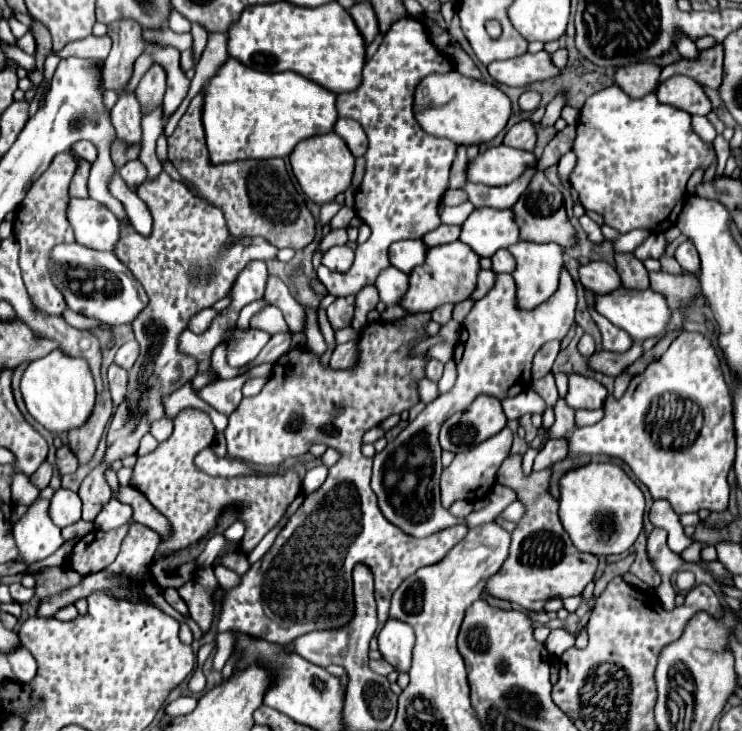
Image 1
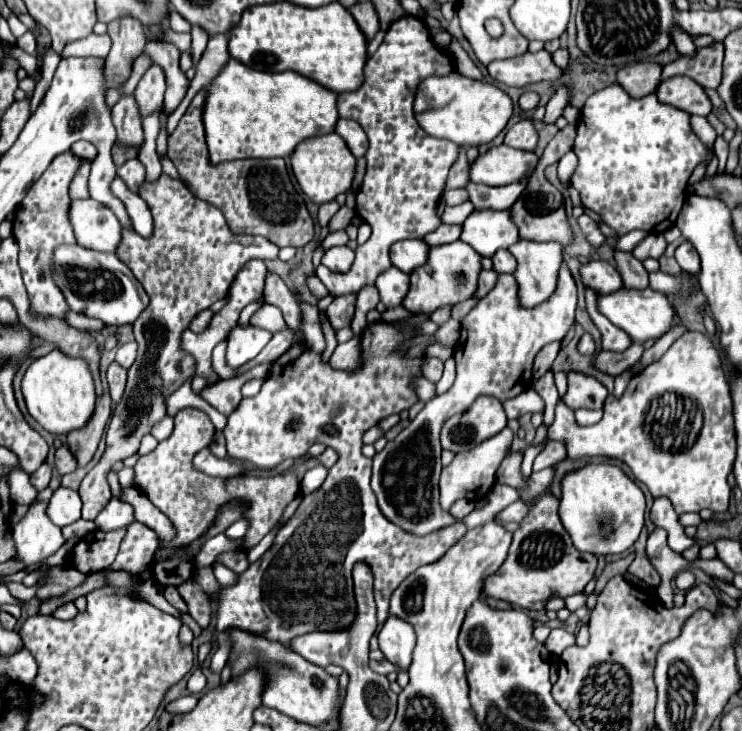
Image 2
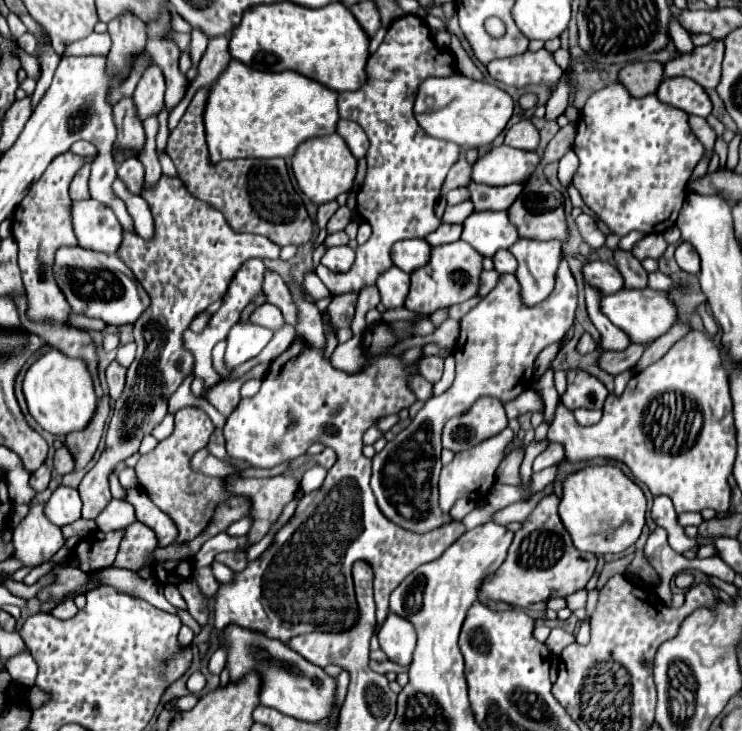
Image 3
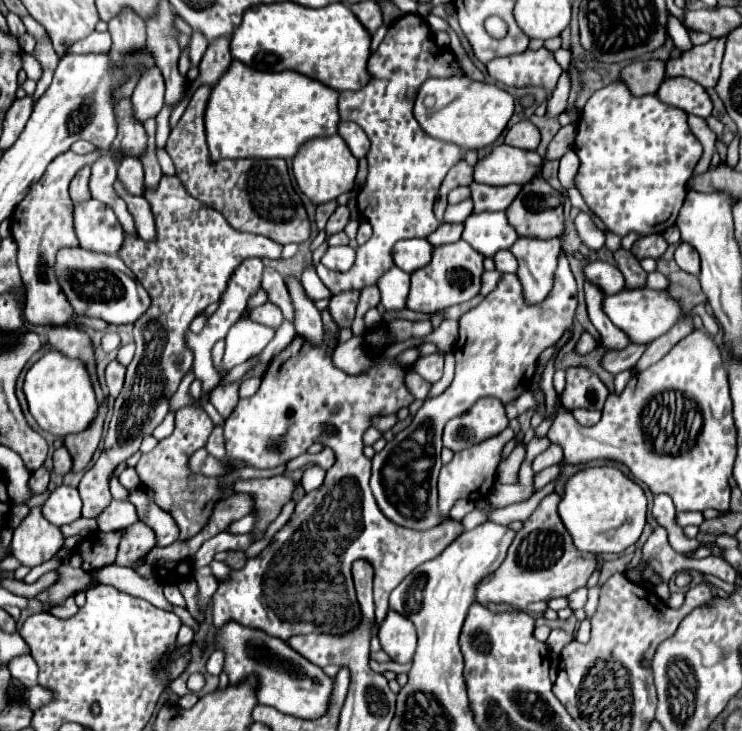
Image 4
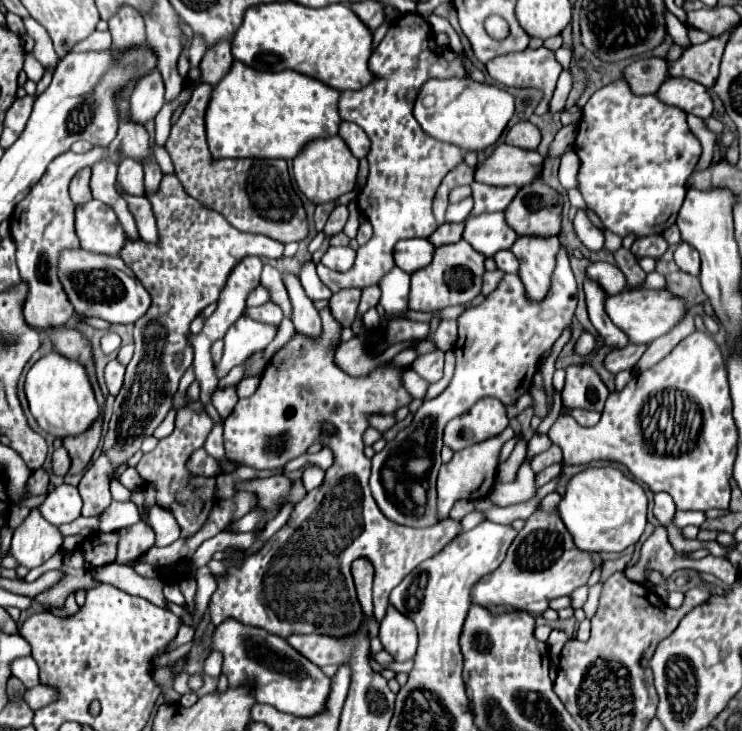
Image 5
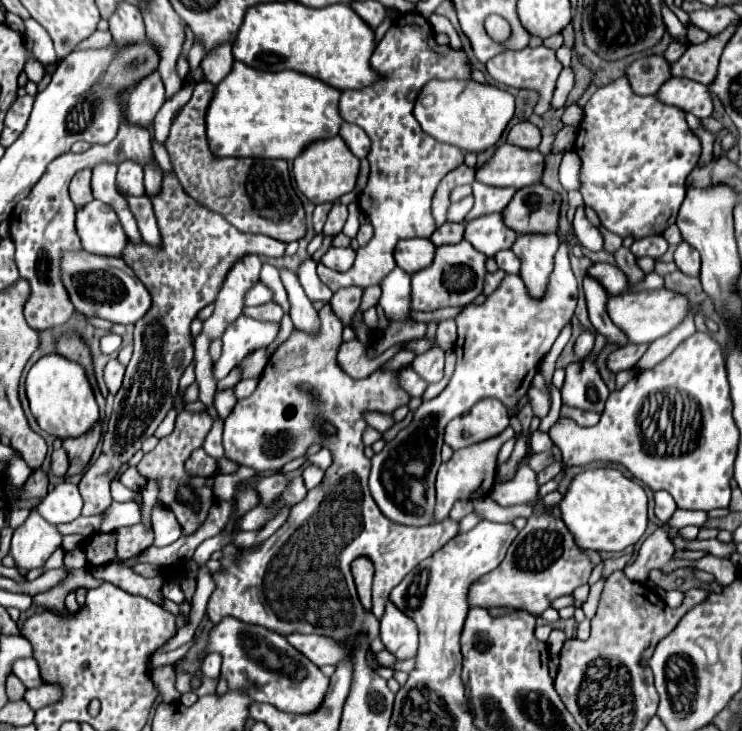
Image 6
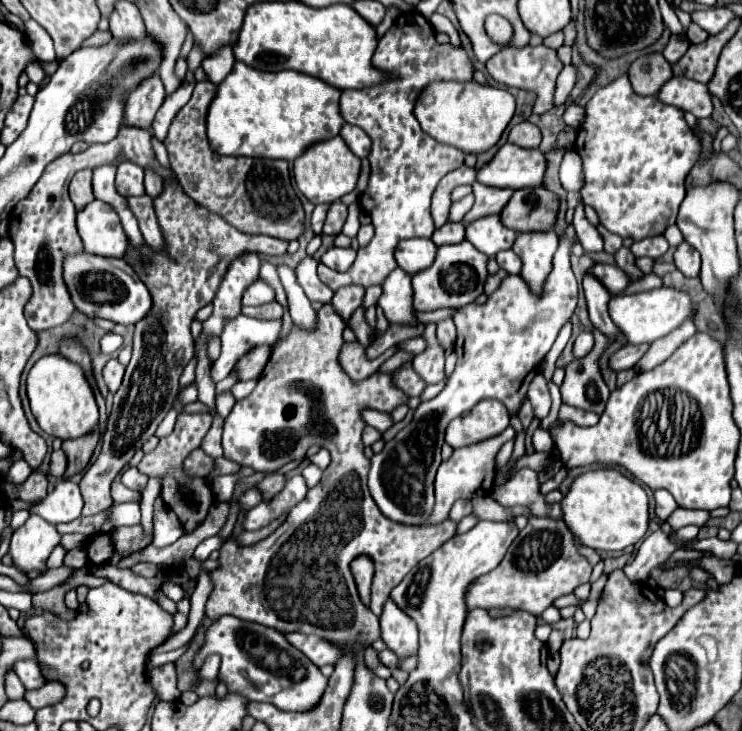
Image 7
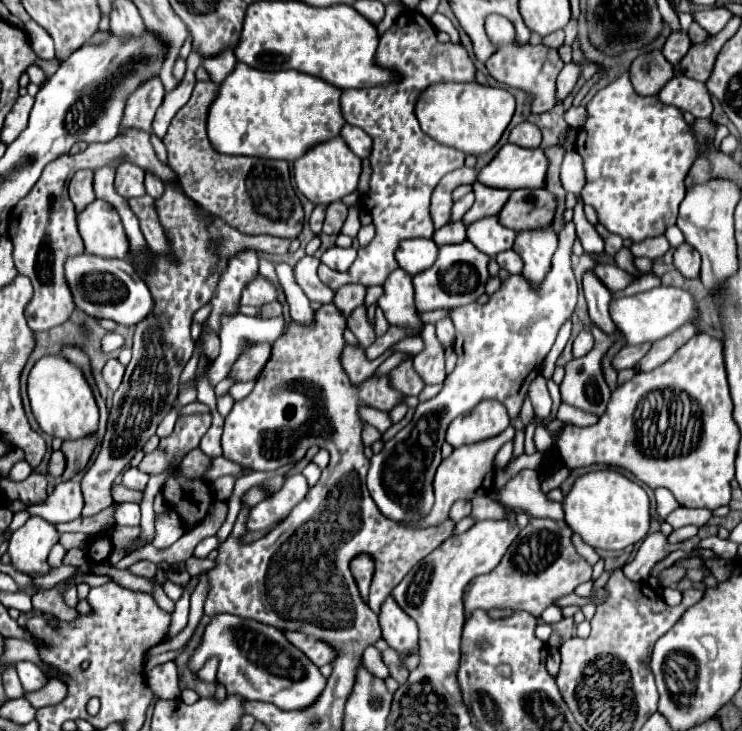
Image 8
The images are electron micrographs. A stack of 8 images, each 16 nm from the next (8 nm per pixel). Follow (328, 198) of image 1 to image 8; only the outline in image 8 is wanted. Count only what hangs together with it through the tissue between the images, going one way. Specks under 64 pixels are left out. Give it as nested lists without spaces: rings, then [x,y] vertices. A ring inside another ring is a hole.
[[[340,136],[328,140],[326,144],[314,146],[312,150],[308,150],[308,154],[304,154],[304,158],[298,158],[294,162],[296,186],[316,206],[318,204],[326,206],[352,194],[358,188],[360,172],[362,172],[362,160],[352,154],[352,150],[346,146],[346,142]]]

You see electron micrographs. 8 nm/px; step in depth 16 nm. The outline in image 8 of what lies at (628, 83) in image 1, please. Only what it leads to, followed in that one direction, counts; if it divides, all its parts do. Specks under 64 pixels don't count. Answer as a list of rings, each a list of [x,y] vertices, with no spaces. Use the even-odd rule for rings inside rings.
[[[662,50],[640,54],[630,66],[630,80],[640,96],[658,94],[674,76],[674,66],[664,58]]]

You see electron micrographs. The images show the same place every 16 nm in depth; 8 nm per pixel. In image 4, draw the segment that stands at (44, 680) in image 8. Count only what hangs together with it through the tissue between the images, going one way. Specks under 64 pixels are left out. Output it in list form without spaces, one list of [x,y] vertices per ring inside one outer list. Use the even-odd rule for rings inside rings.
[[[18,656],[10,662],[12,678],[18,678],[26,688],[38,684],[38,666],[32,656]]]

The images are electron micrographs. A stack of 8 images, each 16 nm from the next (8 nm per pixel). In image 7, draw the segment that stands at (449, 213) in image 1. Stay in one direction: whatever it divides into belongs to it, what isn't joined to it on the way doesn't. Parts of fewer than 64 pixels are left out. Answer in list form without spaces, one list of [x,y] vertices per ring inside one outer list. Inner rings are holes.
[[[468,194],[468,196],[464,196],[462,200],[454,202],[452,208],[450,208],[450,220],[452,220],[452,222],[460,222],[460,220],[464,218],[464,214],[472,208],[472,204],[474,204],[474,196],[472,196],[472,194]]]

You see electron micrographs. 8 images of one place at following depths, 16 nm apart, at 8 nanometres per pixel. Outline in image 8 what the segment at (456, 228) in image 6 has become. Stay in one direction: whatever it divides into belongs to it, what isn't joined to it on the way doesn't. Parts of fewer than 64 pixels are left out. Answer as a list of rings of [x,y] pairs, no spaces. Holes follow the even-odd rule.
[[[450,222],[444,228],[436,230],[434,236],[432,236],[432,240],[438,246],[450,244],[450,242],[462,242],[462,240],[466,240],[466,226],[462,222]]]

